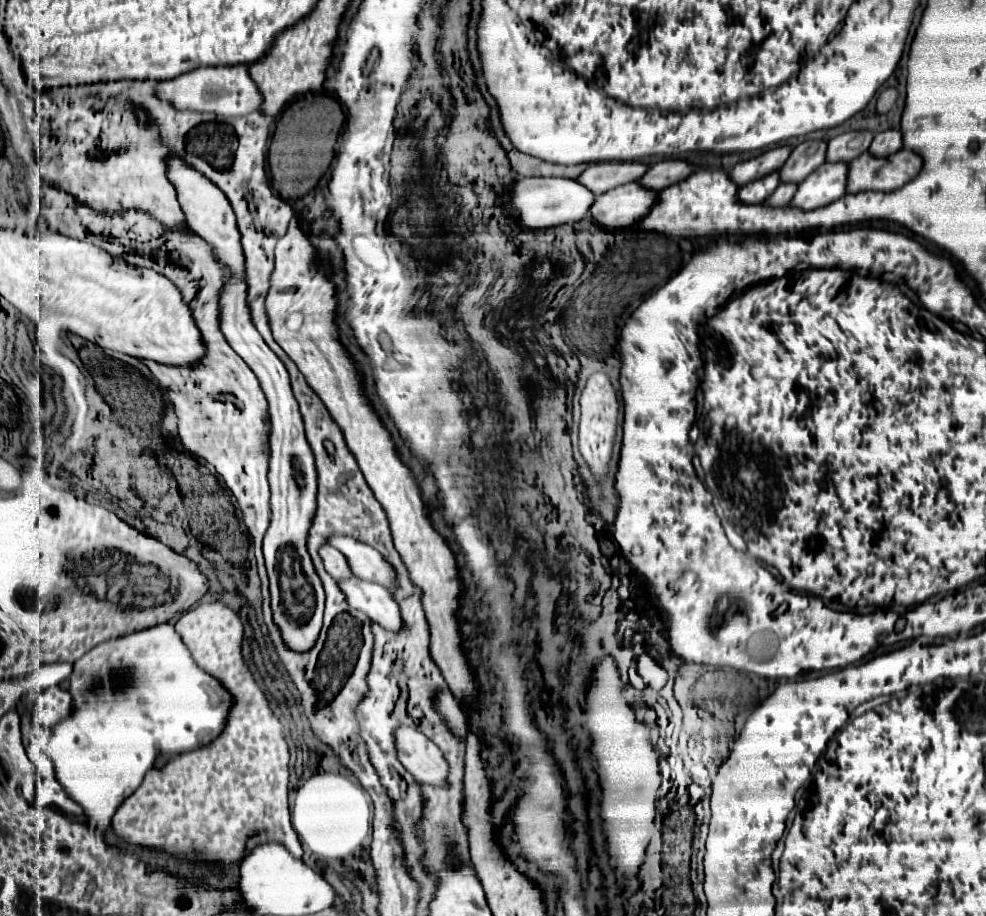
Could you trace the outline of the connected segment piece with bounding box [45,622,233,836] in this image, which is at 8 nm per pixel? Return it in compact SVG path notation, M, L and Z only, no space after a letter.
M169 622L159 624L159 626L151 626L151 628L147 628L147 630L139 630L139 632L135 632L135 634L127 634L127 636L123 636L123 638L115 638L115 642L103 642L103 646L95 646L95 650L89 650L87 654L83 654L83 658L79 658L79 660L75 662L75 672L71 672L69 692L73 694L75 706L73 706L71 714L69 714L63 722L57 722L57 724L51 728L51 734L49 734L47 746L45 746L45 754L47 754L49 760L53 762L55 778L57 778L59 784L63 786L65 794L83 808L83 812L85 812L85 816L87 816L87 822L89 822L89 826L95 828L95 834L97 834L97 836L105 836L105 832L107 832L107 828L109 828L109 824L111 824L111 818L113 818L115 810L123 804L125 798L129 798L129 796L139 788L139 784L143 782L145 772L153 766L153 762L155 762L157 756L161 756L161 754L175 756L175 754L195 750L197 746L205 746L205 744L209 744L211 740L215 740L215 738L221 734L221 730L223 730L223 726L225 726L225 720L227 720L227 712L229 712L229 708L231 708L231 704L233 704L229 692L223 690L223 686L221 686L215 678L211 678L205 670L201 670L201 668L193 662L187 646L179 640L179 634L175 632L175 628L173 628Z

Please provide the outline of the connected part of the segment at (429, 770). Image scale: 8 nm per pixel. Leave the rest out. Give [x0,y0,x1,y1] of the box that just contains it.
[395,726,447,786]

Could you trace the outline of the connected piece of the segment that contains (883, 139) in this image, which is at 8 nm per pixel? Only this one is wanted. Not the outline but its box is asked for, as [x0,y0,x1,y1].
[869,130,903,156]

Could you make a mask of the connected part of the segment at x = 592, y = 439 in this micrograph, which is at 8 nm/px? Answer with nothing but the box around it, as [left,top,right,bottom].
[579,372,619,484]

